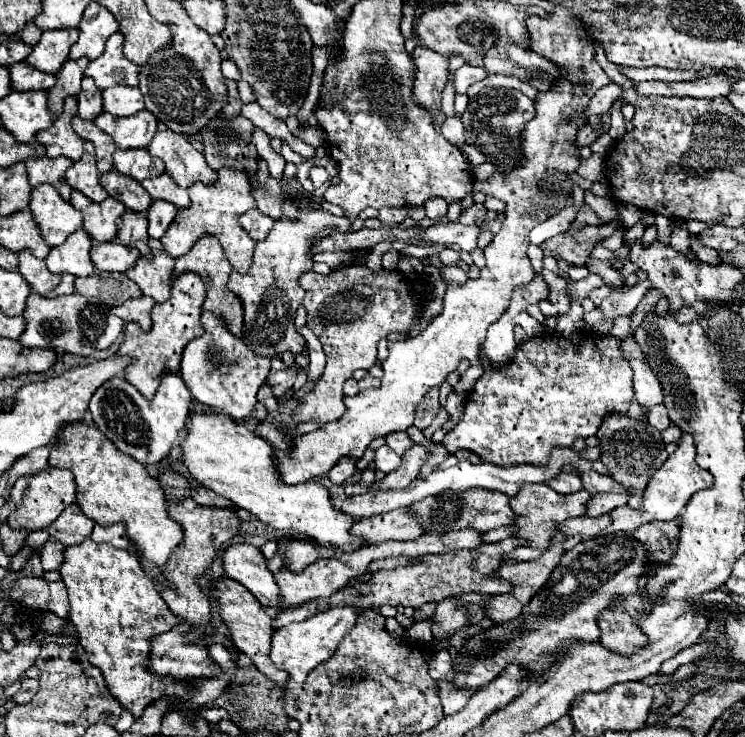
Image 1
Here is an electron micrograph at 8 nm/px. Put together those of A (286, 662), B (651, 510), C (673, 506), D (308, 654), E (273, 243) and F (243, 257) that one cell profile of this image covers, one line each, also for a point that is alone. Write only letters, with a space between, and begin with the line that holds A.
A D
B C
E
F

